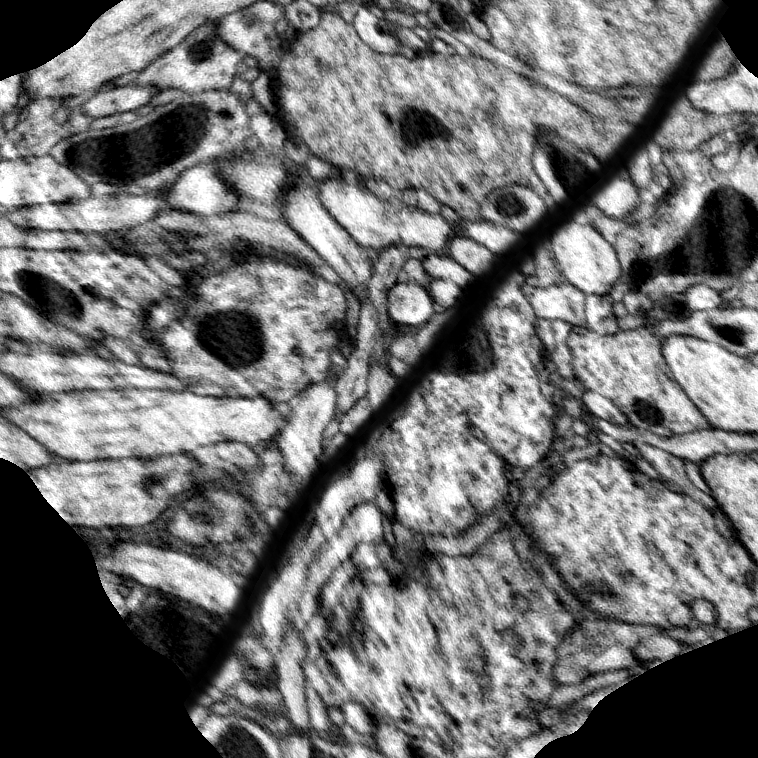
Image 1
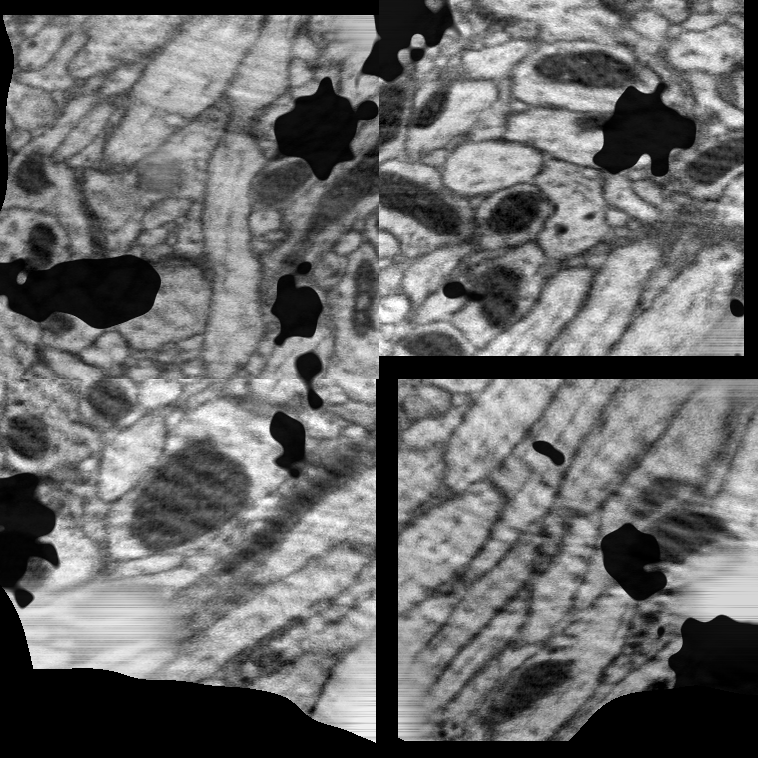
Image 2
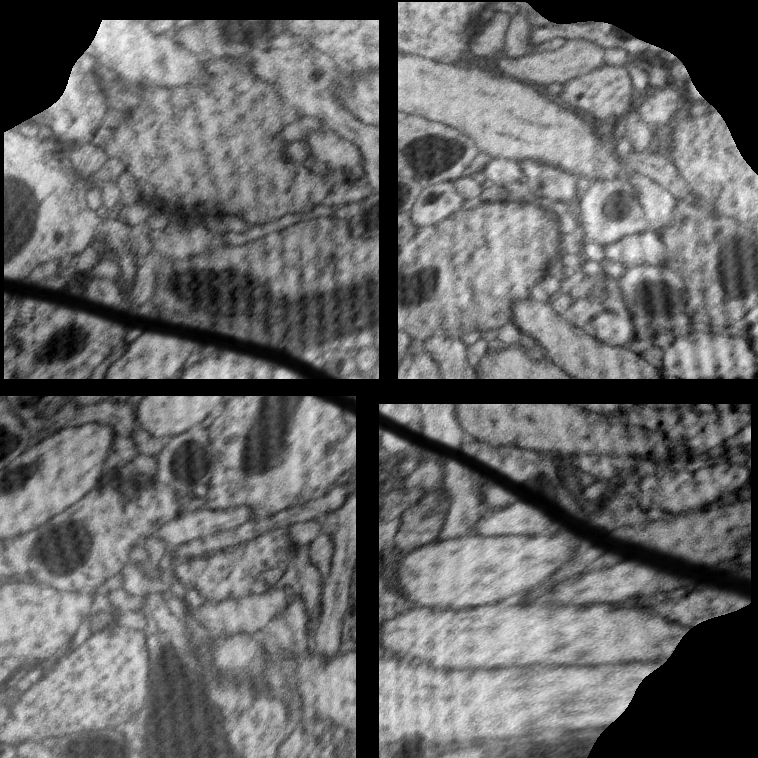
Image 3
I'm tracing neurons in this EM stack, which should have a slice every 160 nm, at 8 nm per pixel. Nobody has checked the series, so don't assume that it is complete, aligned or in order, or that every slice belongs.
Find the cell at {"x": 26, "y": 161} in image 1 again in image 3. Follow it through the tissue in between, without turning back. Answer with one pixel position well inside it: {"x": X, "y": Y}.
{"x": 699, "y": 356}

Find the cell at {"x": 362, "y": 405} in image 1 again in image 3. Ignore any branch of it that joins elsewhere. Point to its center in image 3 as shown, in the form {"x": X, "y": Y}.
{"x": 423, "y": 523}

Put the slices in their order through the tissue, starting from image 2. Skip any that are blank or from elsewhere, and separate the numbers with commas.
2, 3, 1

